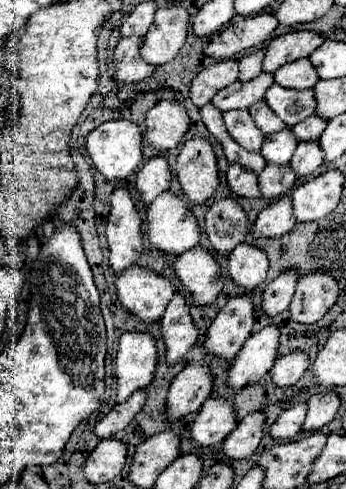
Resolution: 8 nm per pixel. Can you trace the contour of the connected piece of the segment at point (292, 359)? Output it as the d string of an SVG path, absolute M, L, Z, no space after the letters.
M293 351L293 353L283 355L275 361L275 367L271 369L271 375L273 375L273 381L275 381L277 387L287 387L287 385L297 383L303 377L307 367L309 367L307 353Z

